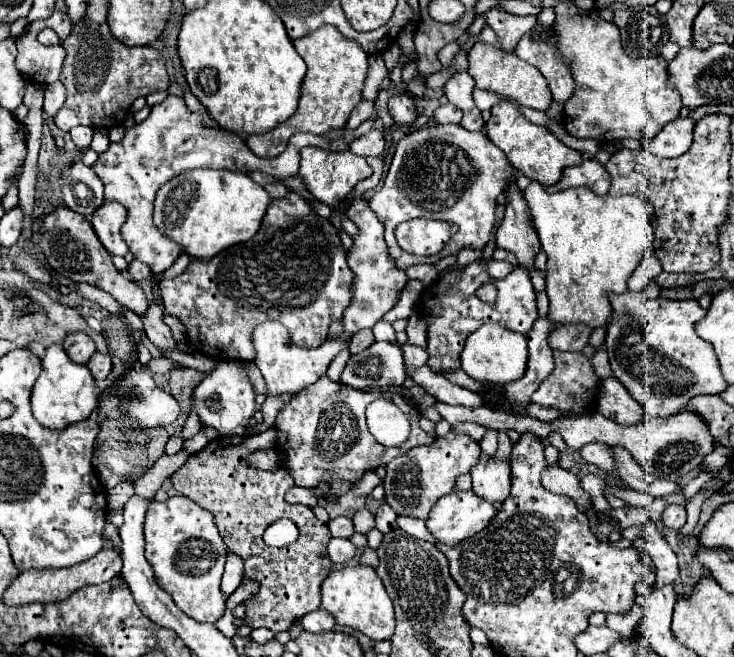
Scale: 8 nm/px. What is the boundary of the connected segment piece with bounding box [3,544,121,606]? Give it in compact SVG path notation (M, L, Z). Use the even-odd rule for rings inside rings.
M105 544L105 548L81 562L81 564L75 564L71 568L61 568L61 570L25 570L21 572L13 584L5 590L3 594L3 602L9 604L9 606L21 606L21 604L31 604L31 602L61 602L65 598L69 598L75 590L83 588L83 586L93 586L93 584L103 584L103 582L109 582L111 578L119 576L121 574L121 556L113 550L111 544Z

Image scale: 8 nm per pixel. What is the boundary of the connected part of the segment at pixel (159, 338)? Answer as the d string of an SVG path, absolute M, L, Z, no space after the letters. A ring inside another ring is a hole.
M151 304L147 314L141 316L145 336L157 346L167 350L177 350L177 344L169 332L169 326L163 322L163 308L159 304Z

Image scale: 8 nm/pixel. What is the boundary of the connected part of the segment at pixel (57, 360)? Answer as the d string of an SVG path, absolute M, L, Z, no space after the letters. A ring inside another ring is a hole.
M53 344L47 348L47 354L43 358L41 376L37 378L33 394L31 394L33 416L37 418L41 426L51 428L51 430L63 430L71 424L87 420L91 412L97 408L99 396L101 396L101 390L95 386L95 378L91 376L87 366L79 366L71 362L63 346Z

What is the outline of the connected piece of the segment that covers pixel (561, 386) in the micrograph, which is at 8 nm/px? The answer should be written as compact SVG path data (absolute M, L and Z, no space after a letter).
M555 352L555 370L553 374L539 386L539 390L531 396L531 402L537 402L541 406L557 408L561 410L563 416L567 414L581 414L581 412L591 412L593 404L593 394L595 388L599 386L599 378L593 372L591 360L583 356L581 352Z

